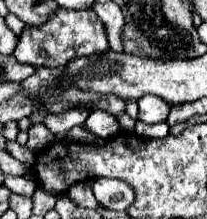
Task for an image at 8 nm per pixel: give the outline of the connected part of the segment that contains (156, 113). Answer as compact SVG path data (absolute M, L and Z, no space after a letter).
M146 95L146 97L140 97L138 99L138 119L144 121L144 123L162 123L166 121L168 117L168 111L170 111L170 105L166 101L162 101L160 97L154 97L154 95Z

